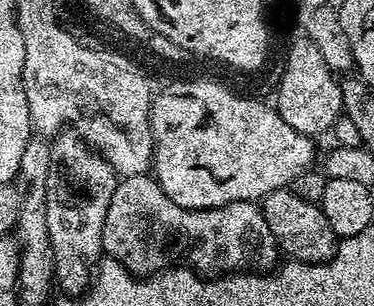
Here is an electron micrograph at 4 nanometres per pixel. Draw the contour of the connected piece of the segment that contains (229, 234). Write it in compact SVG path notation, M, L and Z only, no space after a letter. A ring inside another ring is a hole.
M150 175L122 177L119 180L112 195L112 203L108 203L108 215L104 215L102 252L109 260L118 261L135 275L177 266L181 257L186 257L185 264L198 271L270 271L280 261L278 240L272 235L272 231L268 231L268 223L264 223L261 204L237 201L215 209L185 209L180 207L180 203L172 203L172 199L164 195L158 182Z

